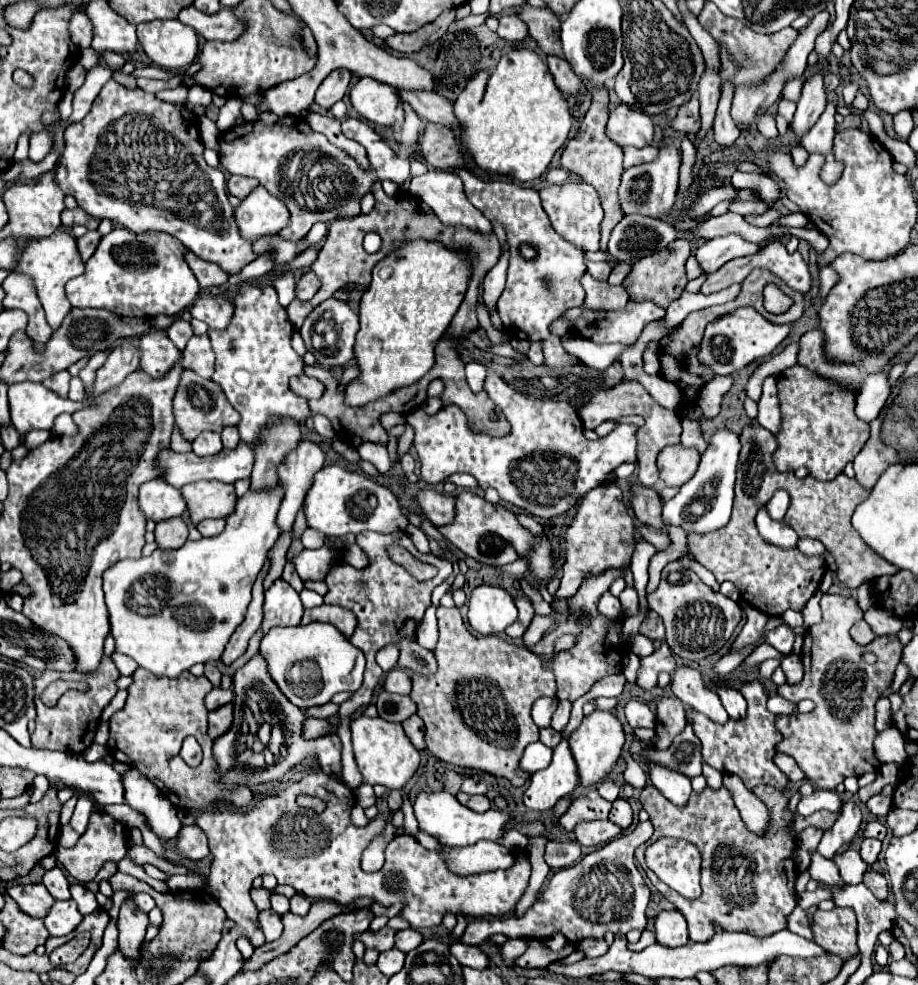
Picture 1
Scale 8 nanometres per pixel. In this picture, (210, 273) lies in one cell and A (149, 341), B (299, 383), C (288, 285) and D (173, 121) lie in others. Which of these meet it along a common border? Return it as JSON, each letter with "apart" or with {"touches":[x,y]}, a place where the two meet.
{"A":"apart","B":"apart","C":"apart","D":{"touches":[207,260]}}

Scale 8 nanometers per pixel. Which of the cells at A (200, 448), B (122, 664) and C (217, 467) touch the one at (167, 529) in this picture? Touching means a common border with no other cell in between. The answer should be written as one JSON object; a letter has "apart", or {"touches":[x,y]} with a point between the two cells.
{"A":"apart","B":"apart","C":"apart"}

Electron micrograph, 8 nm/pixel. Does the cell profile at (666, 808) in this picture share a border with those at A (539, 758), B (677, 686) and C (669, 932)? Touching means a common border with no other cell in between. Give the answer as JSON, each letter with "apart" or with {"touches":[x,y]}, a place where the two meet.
{"A":"apart","B":"apart","C":{"touches":[686,922]}}

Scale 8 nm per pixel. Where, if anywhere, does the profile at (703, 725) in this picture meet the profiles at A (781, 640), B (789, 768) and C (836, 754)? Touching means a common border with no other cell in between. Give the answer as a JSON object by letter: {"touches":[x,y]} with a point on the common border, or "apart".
{"A":"apart","B":{"touches":[779,768]},"C":{"touches":[779,731]}}

